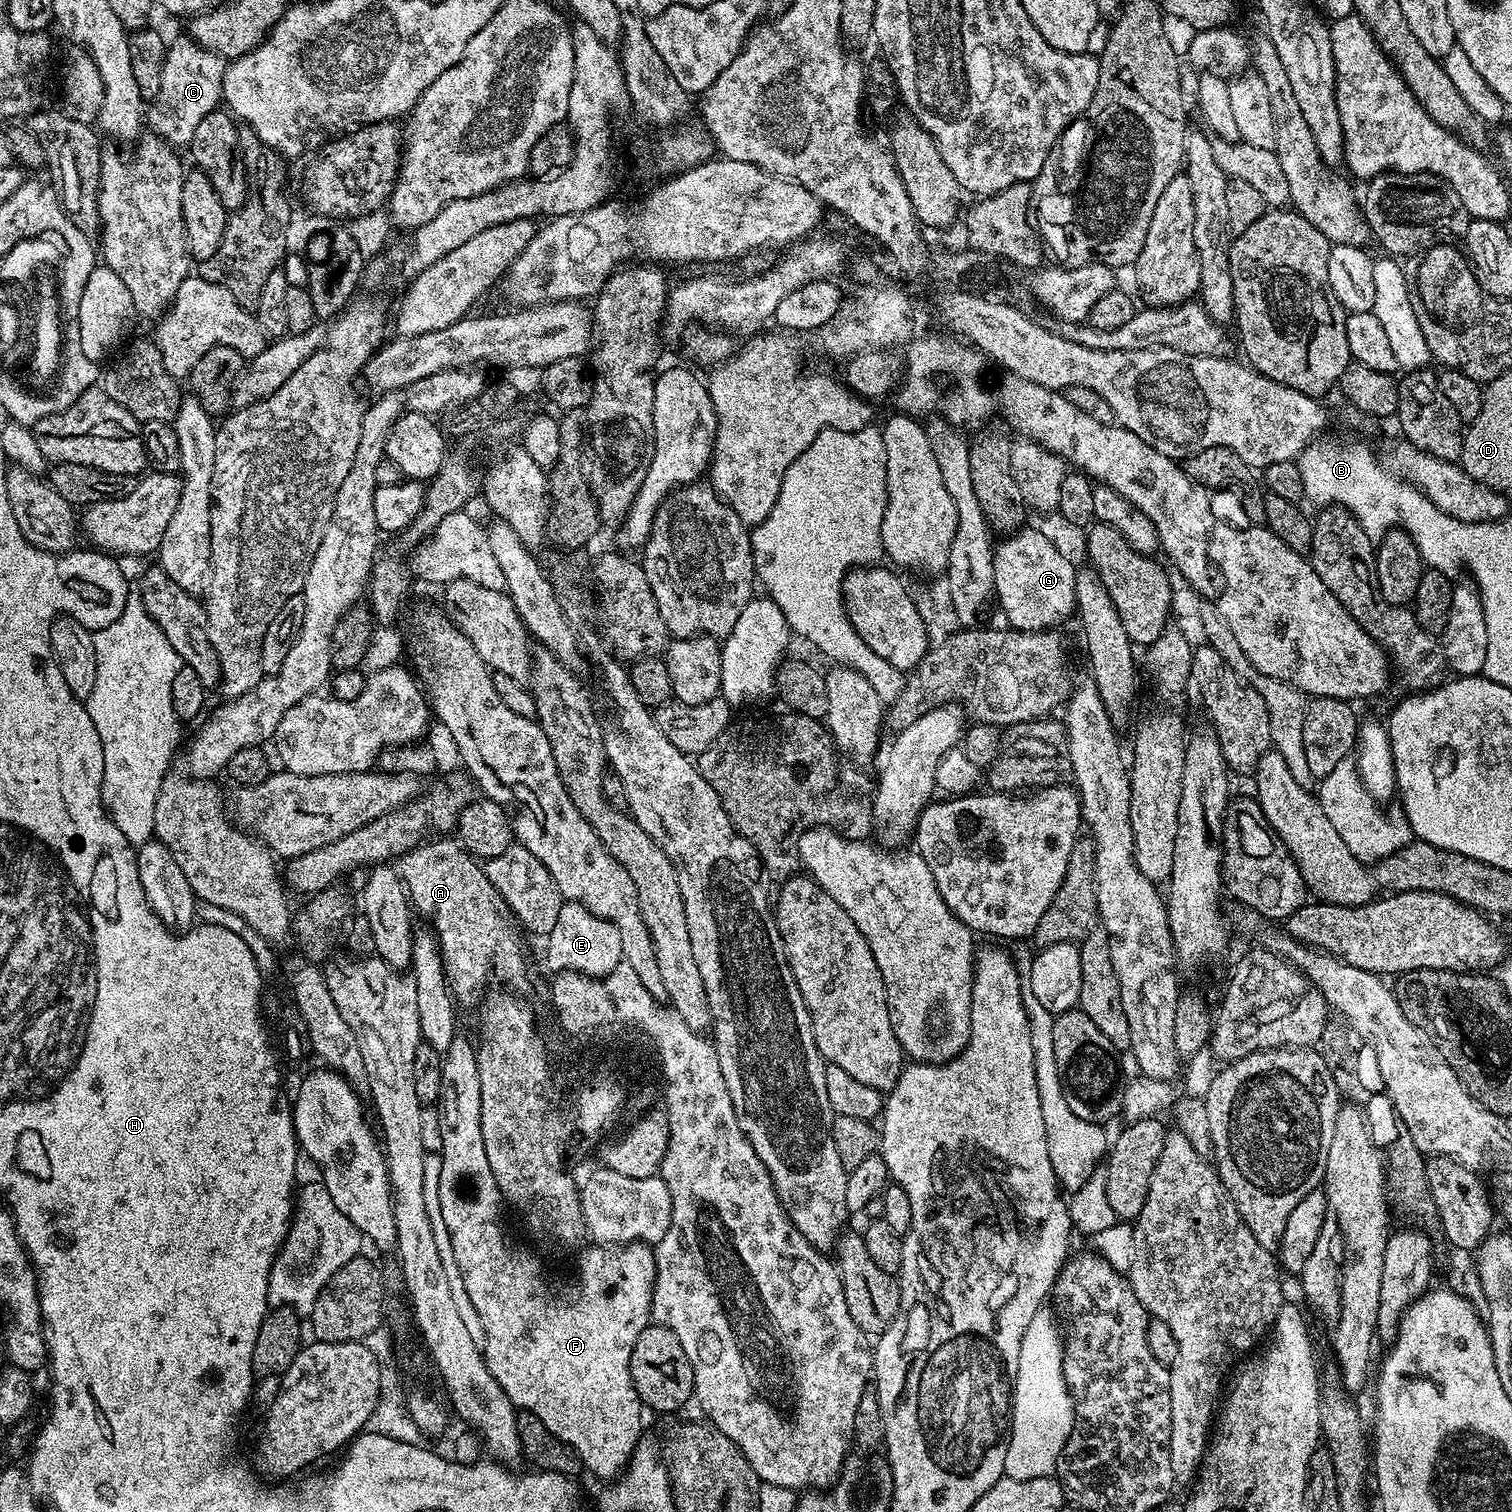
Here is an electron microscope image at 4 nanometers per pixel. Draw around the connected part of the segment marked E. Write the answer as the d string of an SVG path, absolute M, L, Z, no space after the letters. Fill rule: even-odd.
M571 902L561 903L558 922L548 932L548 968L552 974L578 972L581 976L599 978L610 974L621 964L624 955L619 928L592 915L586 908Z

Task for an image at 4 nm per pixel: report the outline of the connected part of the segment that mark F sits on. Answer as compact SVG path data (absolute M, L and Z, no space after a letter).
M456 1034L453 1038L452 1045L448 1048L448 1051L443 1053L442 1063L439 1065L440 1069L440 1099L438 1101L438 1109L440 1108L440 1181L436 1184L436 1200L434 1196L434 1204L440 1207L440 1212L438 1212L438 1218L446 1226L446 1230L450 1236L450 1242L452 1243L452 1256L456 1259L456 1270L459 1276L459 1279L464 1279L464 1292L468 1295L468 1300L472 1303L472 1308L476 1311L476 1316L480 1319L480 1328L484 1331L484 1344L482 1340L482 1355L484 1358L484 1364L487 1366L492 1379L495 1380L496 1384L504 1391L505 1396L508 1397L508 1401L512 1403L512 1407L517 1410L523 1410L534 1414L538 1418L538 1422L542 1422L542 1426L546 1426L546 1430L550 1430L550 1434L554 1438L558 1438L562 1443L570 1445L574 1451L576 1451L576 1456L581 1462L581 1465L585 1469L589 1468L596 1476L601 1476L604 1479L604 1482L611 1481L613 1478L620 1475L623 1472L624 1467L628 1465L628 1459L632 1456L633 1449L636 1448L639 1443L640 1437L640 1412L642 1413L642 1405L638 1394L634 1390L632 1385L632 1379L630 1378L630 1354L634 1350L634 1342L638 1342L638 1334L642 1334L642 1330L648 1327L650 1323L650 1311L651 1311L651 1300L652 1300L652 1287L656 1281L656 1254L651 1247L646 1243L628 1243L623 1246L589 1246L588 1247L588 1257L585 1257L582 1261L575 1263L575 1280L573 1286L571 1287L571 1292L567 1294L538 1294L538 1286L536 1285L536 1268L532 1268L532 1264L528 1264L528 1260L520 1260L520 1256L512 1256L512 1252L508 1252L508 1247L501 1242L500 1240L500 1231L498 1231L498 1226L501 1224L500 1213L501 1209L501 1199L500 1191L498 1186L494 1182L494 1174L490 1170L490 1162L486 1162L486 1146L482 1146L482 1086L478 1082L478 1066L476 1065L476 1051L473 1048L473 1045L468 1045L466 1041L463 1040L462 1035Z

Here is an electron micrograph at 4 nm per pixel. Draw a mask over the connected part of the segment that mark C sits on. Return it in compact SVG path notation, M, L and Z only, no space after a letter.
M184 34L167 45L167 52L162 66L162 86L159 87L155 100L151 101L146 112L146 120L155 135L167 140L173 146L191 145L194 130L206 114L217 111L222 104L222 82L224 81L225 57L206 50Z

